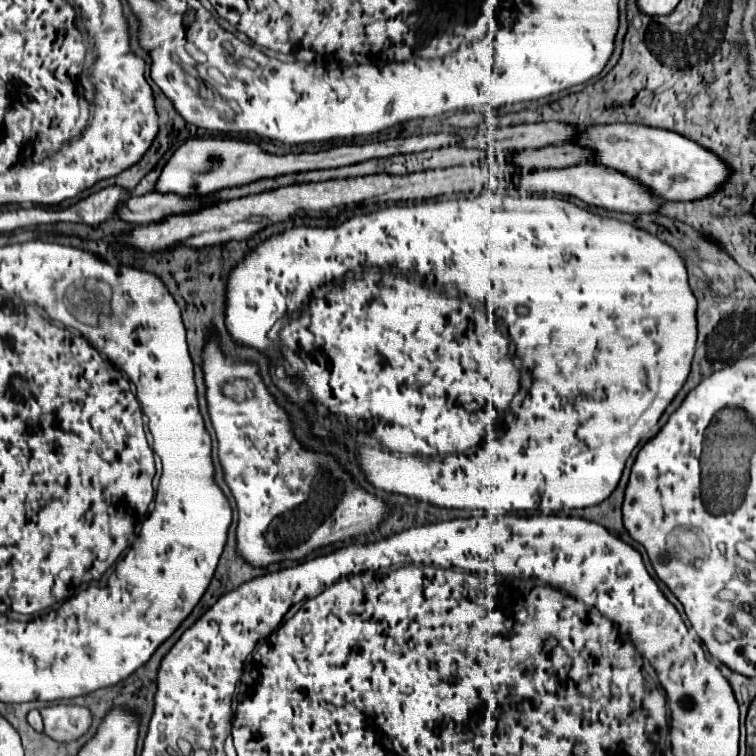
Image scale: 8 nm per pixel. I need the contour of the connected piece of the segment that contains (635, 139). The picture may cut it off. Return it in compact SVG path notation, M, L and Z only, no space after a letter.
M606 124L586 128L574 142L594 148L598 164L640 180L664 200L702 200L702 196L718 192L718 188L722 188L722 184L726 184L732 176L732 168L724 160L718 160L714 152L708 152L694 140L672 130L642 124Z

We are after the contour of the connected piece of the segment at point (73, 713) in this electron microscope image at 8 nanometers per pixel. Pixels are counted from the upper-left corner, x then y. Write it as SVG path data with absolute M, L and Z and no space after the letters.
M54 704L40 710L44 734L56 742L72 742L84 736L92 724L92 712L84 706Z

